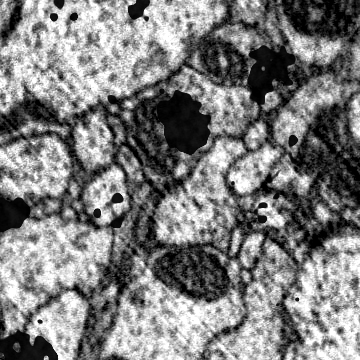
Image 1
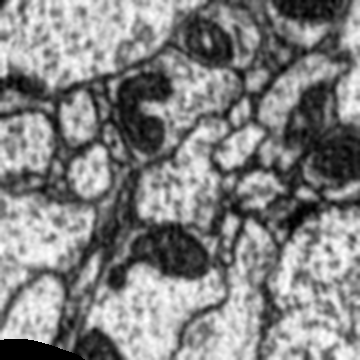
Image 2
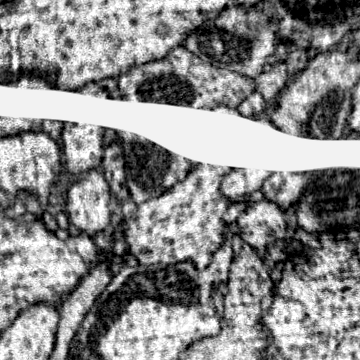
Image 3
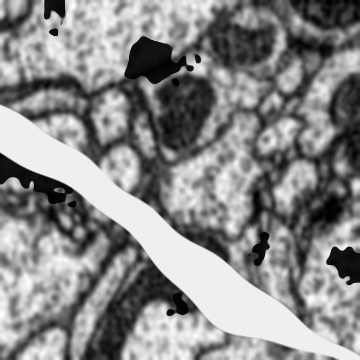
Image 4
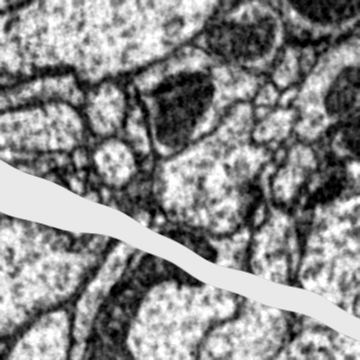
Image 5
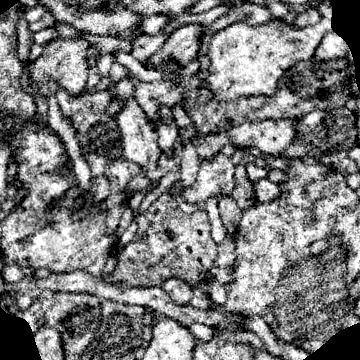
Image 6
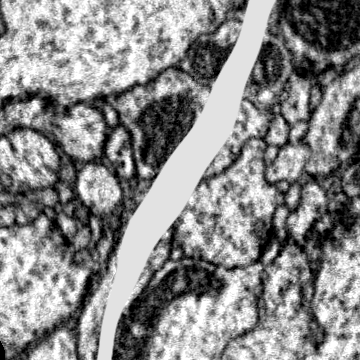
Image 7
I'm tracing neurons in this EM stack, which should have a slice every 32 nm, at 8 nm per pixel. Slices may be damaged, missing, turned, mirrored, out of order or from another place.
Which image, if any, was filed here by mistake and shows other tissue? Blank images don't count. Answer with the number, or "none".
6

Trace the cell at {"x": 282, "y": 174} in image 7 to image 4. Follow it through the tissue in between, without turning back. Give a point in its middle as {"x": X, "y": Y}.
{"x": 280, "y": 136}

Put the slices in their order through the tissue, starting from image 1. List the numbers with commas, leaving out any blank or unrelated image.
1, 2, 3, 4, 5, 7

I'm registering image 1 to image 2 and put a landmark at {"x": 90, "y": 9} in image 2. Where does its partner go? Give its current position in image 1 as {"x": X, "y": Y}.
{"x": 105, "y": 30}

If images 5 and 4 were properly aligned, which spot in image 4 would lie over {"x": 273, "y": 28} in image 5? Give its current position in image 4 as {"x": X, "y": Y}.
{"x": 277, "y": 32}

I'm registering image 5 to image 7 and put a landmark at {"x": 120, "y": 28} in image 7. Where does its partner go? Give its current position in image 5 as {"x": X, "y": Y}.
{"x": 140, "y": 1}

